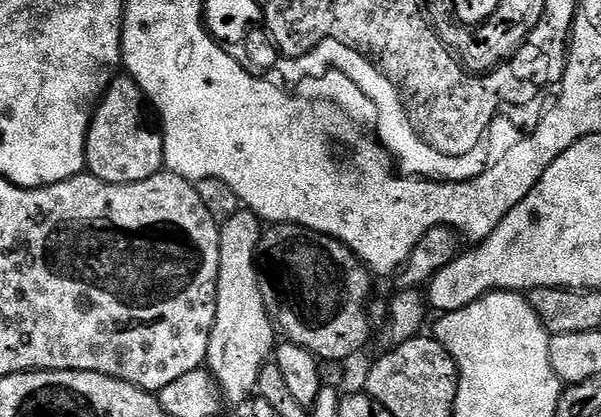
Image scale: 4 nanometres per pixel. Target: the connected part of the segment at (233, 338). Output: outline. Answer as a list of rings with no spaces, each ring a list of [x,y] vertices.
[[[241,208],[236,211],[234,216],[219,223],[219,227],[216,319],[214,320],[214,328],[210,332],[206,369],[216,381],[216,385],[220,387],[221,395],[248,394],[256,390],[258,376],[262,372],[262,368],[269,365],[278,345],[278,331],[266,312],[266,304],[262,300],[262,288],[258,284],[258,272],[256,271],[256,249],[260,243],[262,222],[251,210]]]

